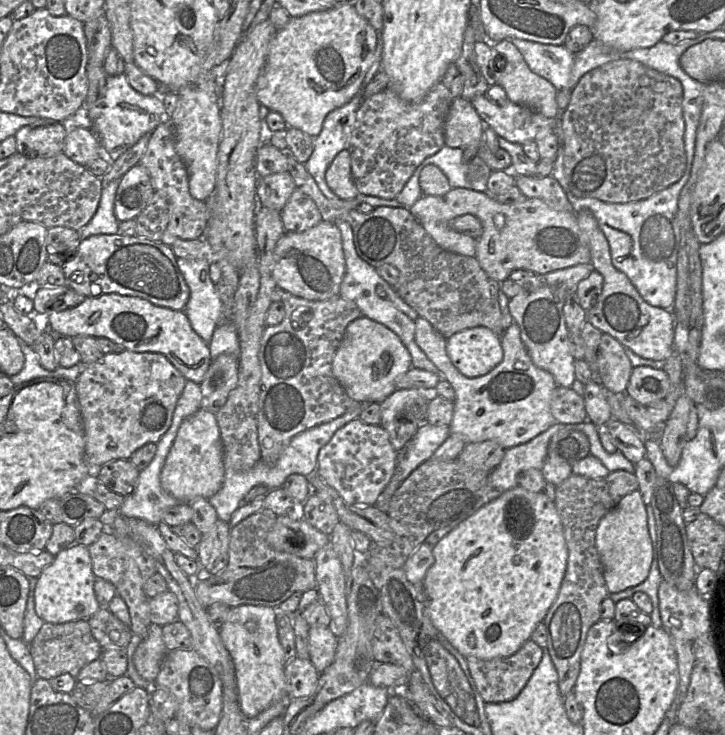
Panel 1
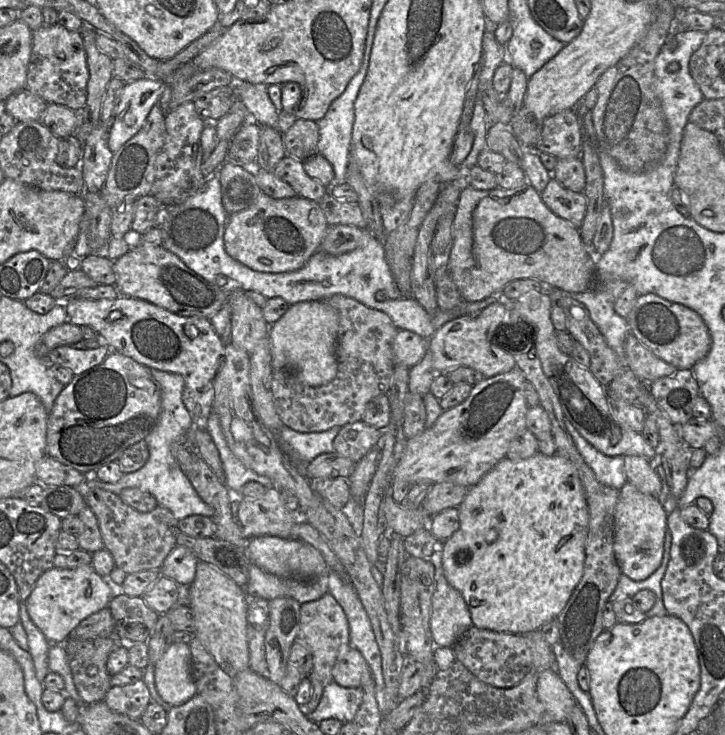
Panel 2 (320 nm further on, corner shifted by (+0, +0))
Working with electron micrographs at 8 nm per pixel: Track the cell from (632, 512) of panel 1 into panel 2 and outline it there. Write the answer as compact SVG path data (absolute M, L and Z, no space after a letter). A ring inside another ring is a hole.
M626 482L620 489L613 517L613 551L621 573L633 581L643 581L661 564L667 529L667 511L654 496L640 492Z

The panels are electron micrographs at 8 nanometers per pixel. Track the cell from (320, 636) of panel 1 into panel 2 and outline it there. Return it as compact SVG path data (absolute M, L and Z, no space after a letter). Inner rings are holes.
M349 646L333 666L332 678L345 688L363 688L372 679L372 672L362 654Z

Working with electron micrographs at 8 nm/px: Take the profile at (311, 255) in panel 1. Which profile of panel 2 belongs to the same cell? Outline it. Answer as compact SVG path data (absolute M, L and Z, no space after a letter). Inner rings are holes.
M261 193L247 210L228 216L224 246L234 260L258 272L300 269L320 248L329 225L318 202L302 198L274 199Z

